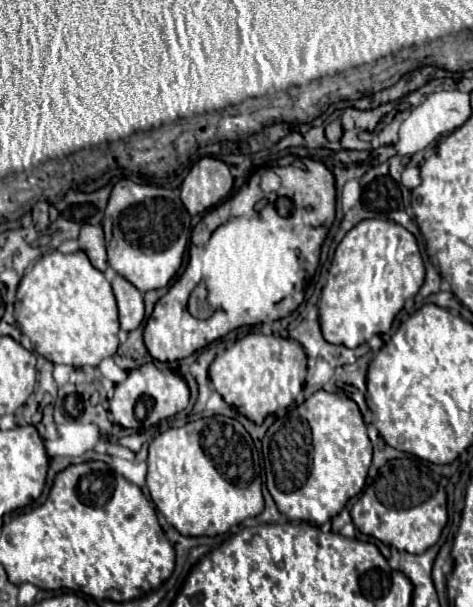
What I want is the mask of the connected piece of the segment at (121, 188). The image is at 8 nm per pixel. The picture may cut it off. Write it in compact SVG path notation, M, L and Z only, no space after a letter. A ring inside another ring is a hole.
M133 181L115 183L103 219L105 243L109 265L127 281L131 281L141 293L151 289L163 289L175 277L183 263L185 247L191 235L191 219L179 199L179 191L135 185ZM153 237L153 249L151 249Z

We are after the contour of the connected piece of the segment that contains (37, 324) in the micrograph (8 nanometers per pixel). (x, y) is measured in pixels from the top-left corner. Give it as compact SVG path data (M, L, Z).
M51 251L37 259L17 289L15 317L33 349L55 365L97 367L119 347L119 317L111 285L81 251L71 255Z

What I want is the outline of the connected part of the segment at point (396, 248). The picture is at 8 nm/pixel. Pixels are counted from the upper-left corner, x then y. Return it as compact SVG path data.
M369 219L355 225L339 243L329 269L327 285L319 299L319 323L325 341L333 345L345 345L349 349L367 343L373 335L383 335L391 329L395 315L403 309L407 299L413 299L425 279L425 265L419 253L415 237L394 221Z

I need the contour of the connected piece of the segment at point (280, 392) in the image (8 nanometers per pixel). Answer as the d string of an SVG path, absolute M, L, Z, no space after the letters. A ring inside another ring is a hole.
M251 333L239 339L223 355L219 355L209 367L209 379L215 391L225 399L227 405L235 407L241 415L245 415L257 425L261 425L267 415L293 403L293 395L289 391L291 367L305 367L307 363L305 351L297 341L289 343L293 349L283 349L285 343L285 339L273 335L267 337L261 333Z

